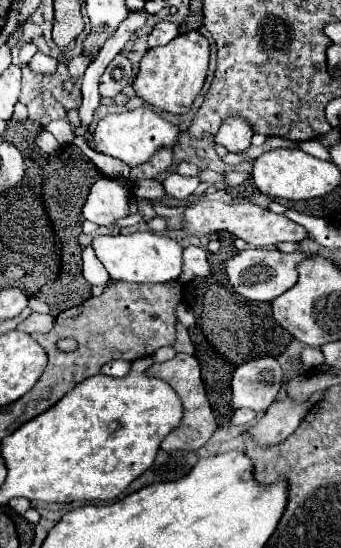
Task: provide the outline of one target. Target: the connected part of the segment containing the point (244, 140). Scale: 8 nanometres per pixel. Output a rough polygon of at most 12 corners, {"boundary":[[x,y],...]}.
{"boundary":[[226,119],[214,137],[230,153],[250,147],[252,127]]}

